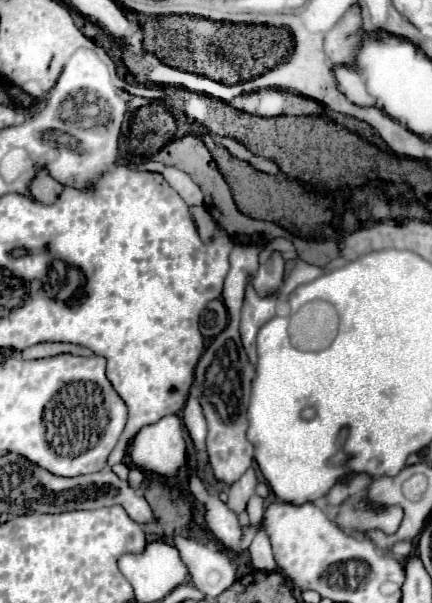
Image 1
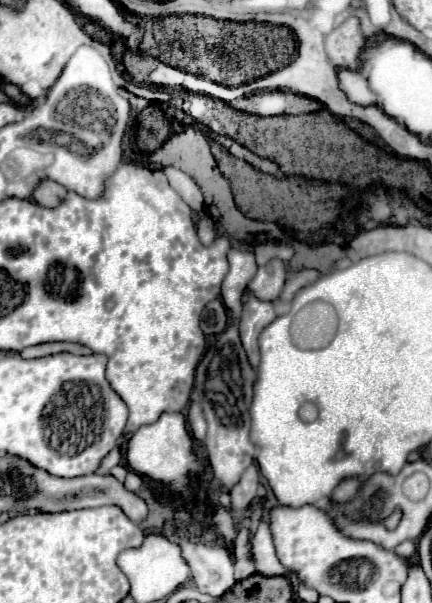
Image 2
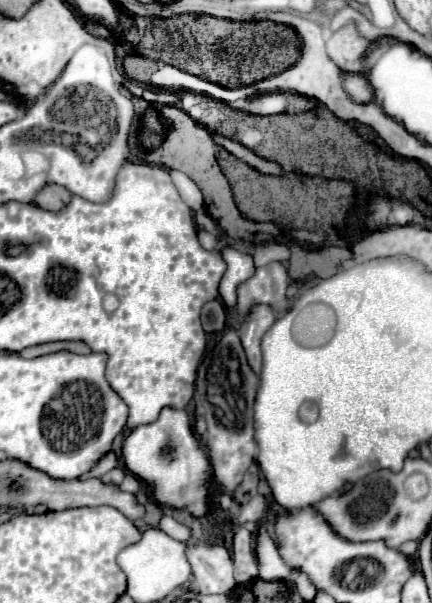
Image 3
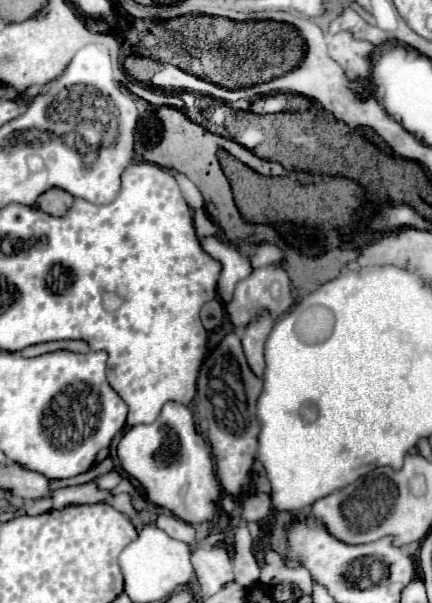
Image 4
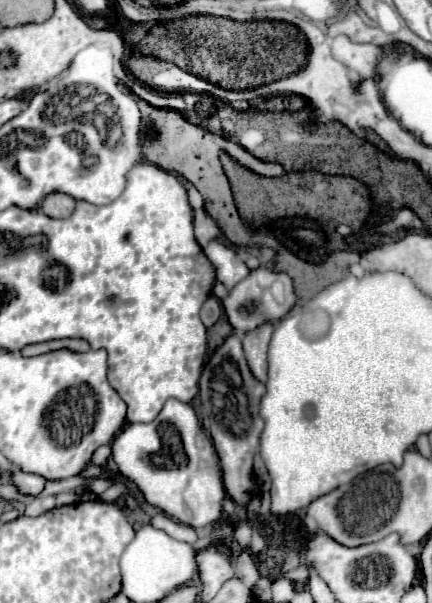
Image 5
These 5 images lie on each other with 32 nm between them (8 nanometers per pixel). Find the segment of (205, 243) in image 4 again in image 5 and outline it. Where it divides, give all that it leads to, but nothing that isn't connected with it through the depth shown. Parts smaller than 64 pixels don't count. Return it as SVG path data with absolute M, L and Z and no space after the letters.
M210 240L204 252L214 262L218 270L218 280L226 286L226 290L232 290L240 280L244 280L250 274L250 268L244 264L238 252L224 246L218 240Z

